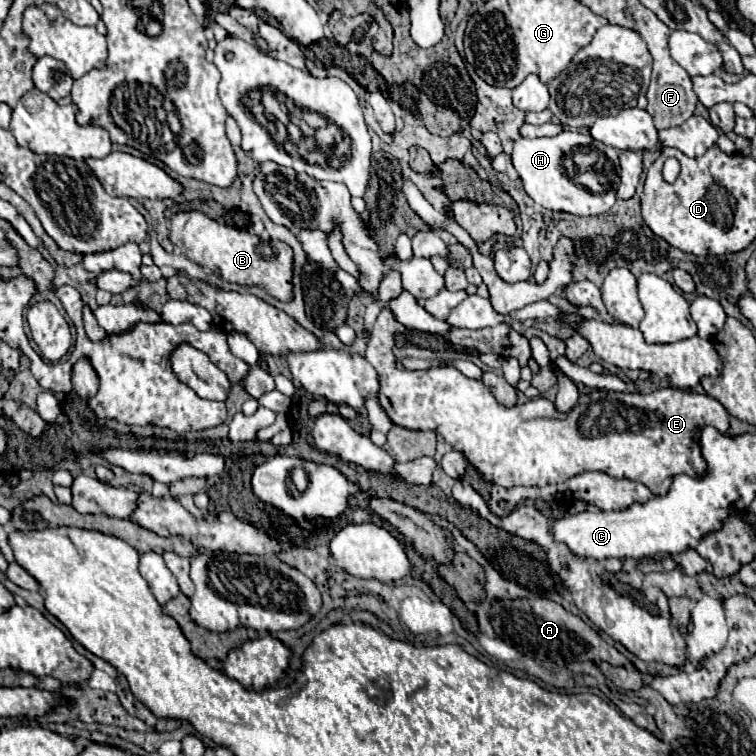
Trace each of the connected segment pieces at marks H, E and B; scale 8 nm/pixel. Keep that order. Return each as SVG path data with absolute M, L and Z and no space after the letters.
M563 131L557 137L541 137L541 139L525 139L521 137L515 145L513 145L513 167L517 169L519 177L523 179L523 187L527 191L527 195L539 203L545 209L551 211L565 211L565 213L573 213L573 215L601 215L605 211L609 211L615 205L615 193L605 191L605 193L591 193L587 187L577 185L565 171L563 167L563 159L565 155L571 155L575 147L587 147L593 145L599 151L605 151L607 159L615 165L615 169L619 167L619 151L615 147L597 143L595 139L589 139L587 133L579 133L579 131Z
M383 309L373 325L373 331L371 331L371 339L367 343L367 353L365 353L365 359L375 367L379 376L379 383L381 383L381 389L379 389L379 403L381 407L387 411L389 419L399 425L399 427L413 427L417 429L417 421L427 421L425 429L433 429L433 431L439 431L445 439L445 443L449 443L453 449L461 451L465 455L465 459L483 475L485 481L489 483L495 483L495 485L501 485L501 487L515 487L515 485L525 485L525 487L531 487L531 485L537 485L537 487L543 487L543 485L549 485L549 483L563 483L575 475L581 475L585 471L601 471L601 473L607 473L615 479L631 479L631 481L637 481L637 483L643 483L647 485L655 495L665 495L669 491L669 485L673 481L673 477L681 475L681 473L687 473L695 479L701 479L707 475L707 463L701 455L701 445L697 441L697 433L705 427L705 425L711 425L715 427L721 435L727 435L729 431L729 413L725 411L725 407L721 403L717 403L713 397L709 395L699 395L699 393L689 393L689 391L679 391L679 389L659 389L655 393L649 393L649 395L643 395L643 393L619 393L619 391L601 391L601 389L595 389L591 391L589 395L583 395L581 397L581 403L577 403L571 411L567 413L559 413L553 405L553 401L549 401L544 397L536 397L524 404L515 405L511 409L499 405L495 401L495 397L491 395L491 391L481 383L481 381L475 381L475 379L469 379L465 377L459 369L455 367L431 367L427 371L407 371L407 369L397 369L397 359L393 355L393 345L395 345L394 336L397 333L406 333L408 328L399 323L395 319L395 315L389 311L389 309Z
M187 211L177 213L171 219L171 243L181 249L185 257L195 261L201 267L209 267L215 275L219 275L225 281L237 283L237 285L255 285L265 291L269 291L271 297L279 301L291 301L293 299L293 249L283 241L263 241L257 235L251 235L243 229L235 229L229 225L221 225L213 219L209 219L201 211Z

